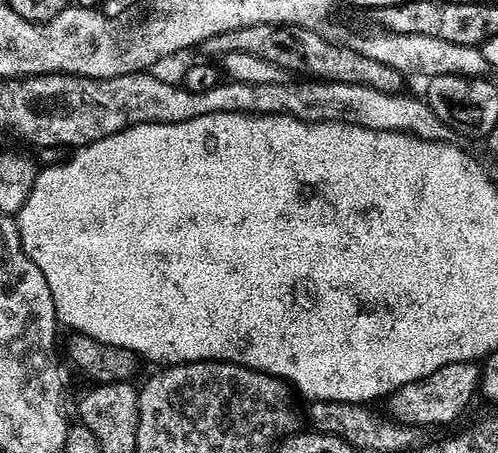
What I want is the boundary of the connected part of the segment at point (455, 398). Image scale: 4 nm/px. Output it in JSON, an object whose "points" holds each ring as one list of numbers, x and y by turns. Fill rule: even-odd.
{"points":[[474,360,449,362,438,368,432,376,424,376,417,382,409,382,389,397,390,415,416,426,423,424,451,424,471,404,475,392,481,388,481,368]]}

